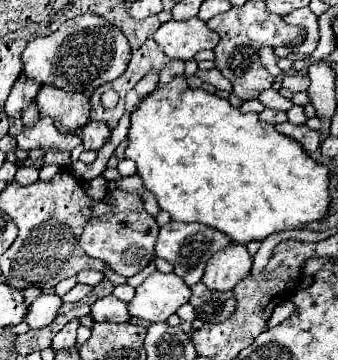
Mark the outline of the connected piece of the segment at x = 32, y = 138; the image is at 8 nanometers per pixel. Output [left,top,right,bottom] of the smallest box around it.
[17,118,81,152]

